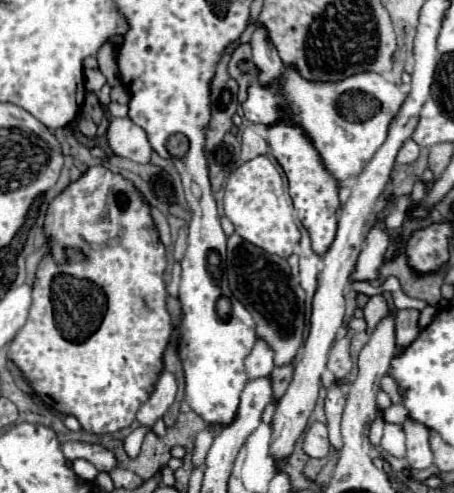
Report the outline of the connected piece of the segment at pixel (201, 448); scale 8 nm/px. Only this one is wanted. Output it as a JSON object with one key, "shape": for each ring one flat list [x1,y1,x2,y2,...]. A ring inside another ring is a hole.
{"shape":[[209,424,209,430,201,430,195,438,195,448,193,448,192,462,195,467,204,464,205,454,211,448,213,438,221,432,221,424]]}

